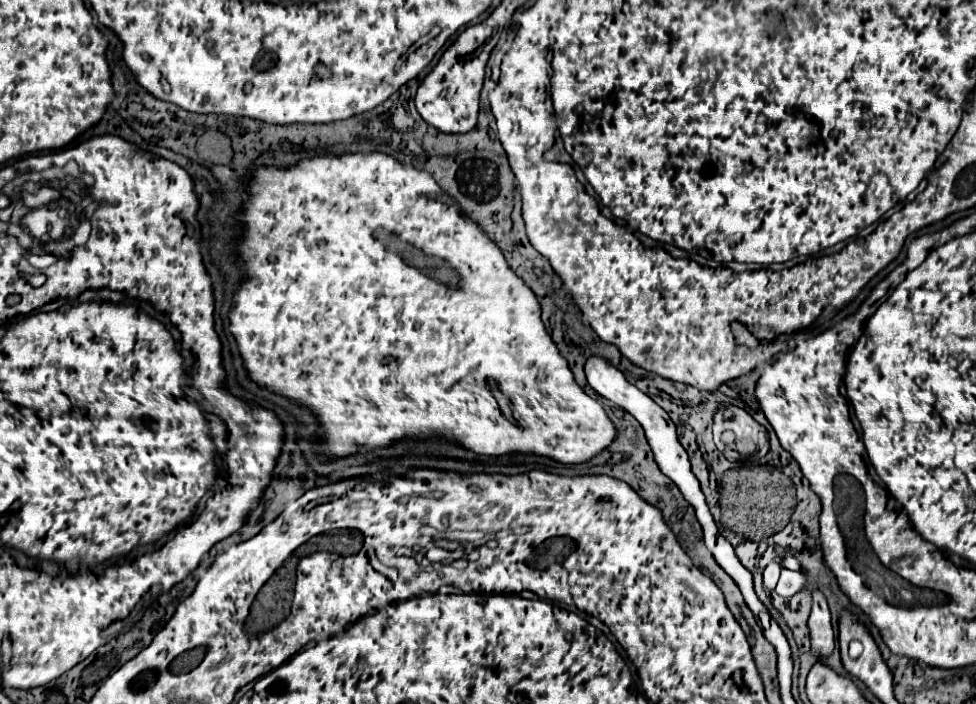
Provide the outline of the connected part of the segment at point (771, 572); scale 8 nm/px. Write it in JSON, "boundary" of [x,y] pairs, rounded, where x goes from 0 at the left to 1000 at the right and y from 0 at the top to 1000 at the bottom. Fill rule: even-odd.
{"boundary":[[[789,800],[789,803],[783,808],[783,837],[792,839],[797,827],[797,817],[799,817],[799,803]]]}

